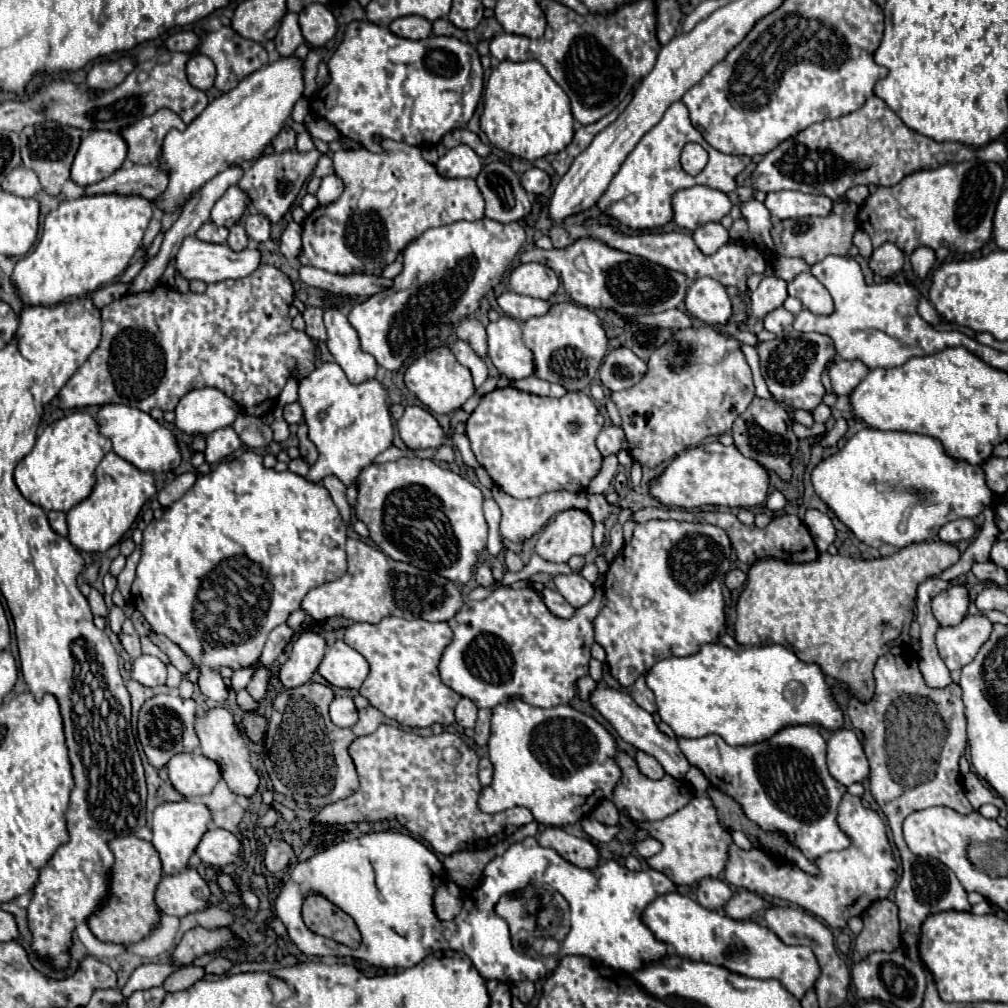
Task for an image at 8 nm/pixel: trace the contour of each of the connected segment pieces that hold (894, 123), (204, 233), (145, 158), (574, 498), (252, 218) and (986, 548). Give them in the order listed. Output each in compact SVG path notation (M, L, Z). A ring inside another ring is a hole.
M875 95L853 113L837 119L813 123L797 137L783 141L769 151L753 171L753 189L757 191L783 191L793 189L811 195L827 195L833 201L841 199L847 189L857 185L891 187L913 171L941 167L945 163L961 163L973 159L975 153L961 143L935 143L921 137ZM829 153L829 155L819 155Z
M207 221L205 225L201 225L201 229L195 233L195 237L205 243L227 243L227 229L215 225L213 221Z
M161 109L155 115L139 119L137 123L121 129L121 137L127 143L127 157L137 165L155 163L161 155L163 137L169 129L183 131L187 125L181 117L169 109Z
M493 487L493 499L497 501L497 505L501 507L501 525L499 531L503 535L503 539L513 541L513 543L521 543L525 539L531 539L547 521L551 515L569 509L569 507L579 507L579 509L587 509L589 503L589 495L587 491L579 491L579 493L567 493L567 491L553 491L553 493L543 493L541 497L533 497L533 499L515 499L507 493L503 493L499 487Z
M249 215L245 219L245 231L247 231L249 239L253 239L257 243L263 243L271 235L271 223L263 215Z
M986 506L982 513L984 516L983 529L979 531L977 539L965 549L965 553L961 555L961 559L959 559L953 567L945 569L945 571L939 575L941 579L953 581L953 579L957 579L957 577L969 573L971 567L973 567L973 563L981 563L981 561L987 561L987 559L989 559L989 551L991 551L993 541L995 541L997 535L999 535L999 529L995 527L994 509L991 506Z

